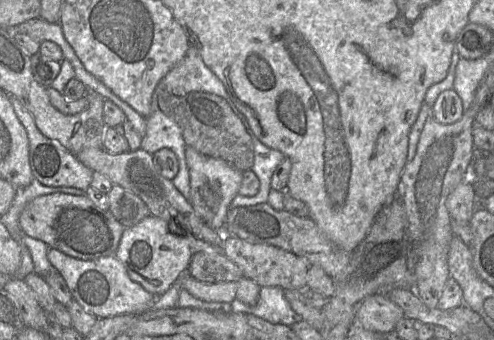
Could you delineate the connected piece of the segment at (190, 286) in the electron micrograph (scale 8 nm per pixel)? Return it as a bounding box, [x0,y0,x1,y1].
[180,274,238,305]

